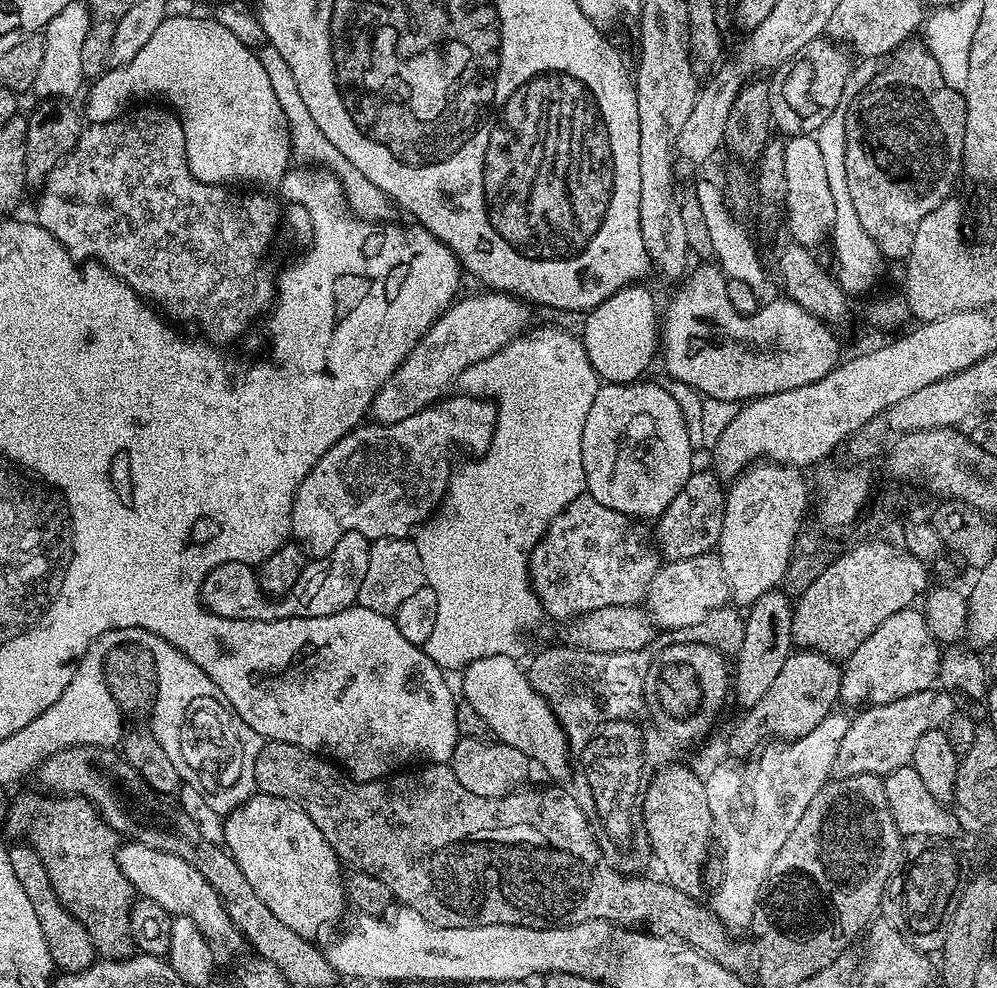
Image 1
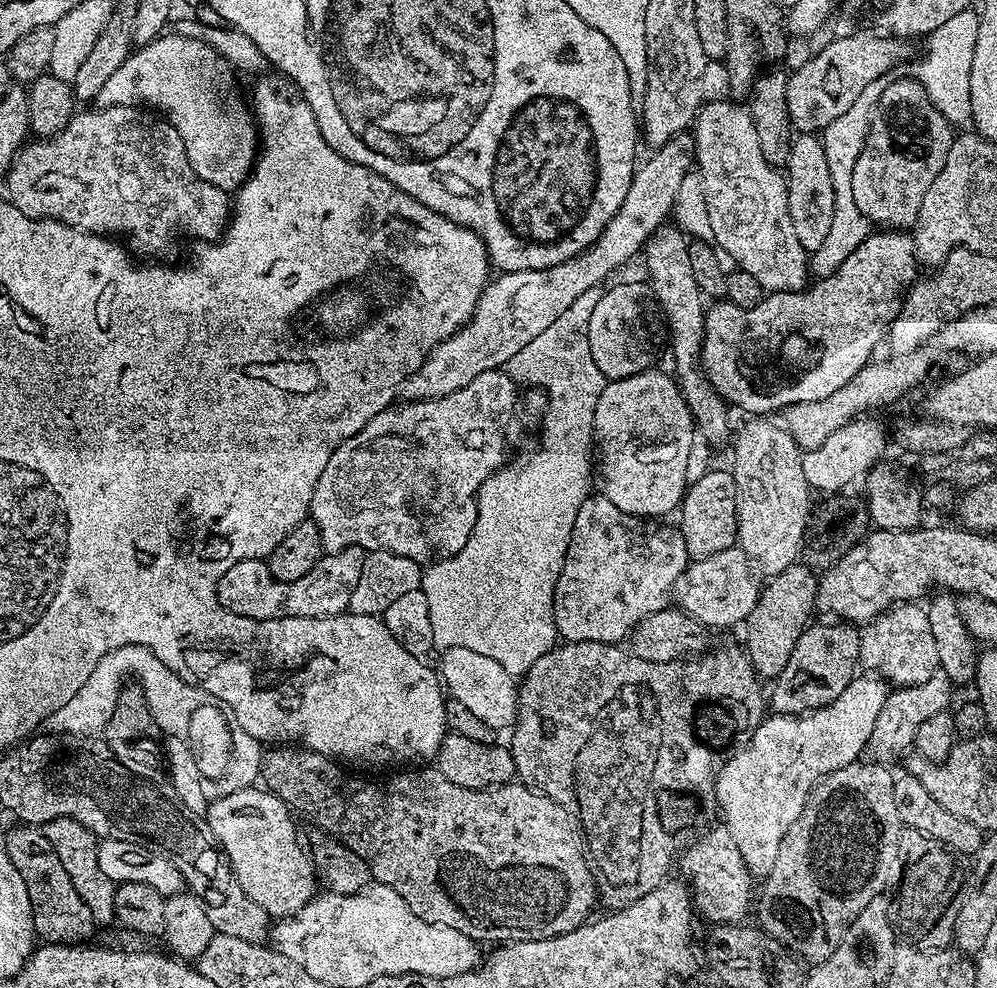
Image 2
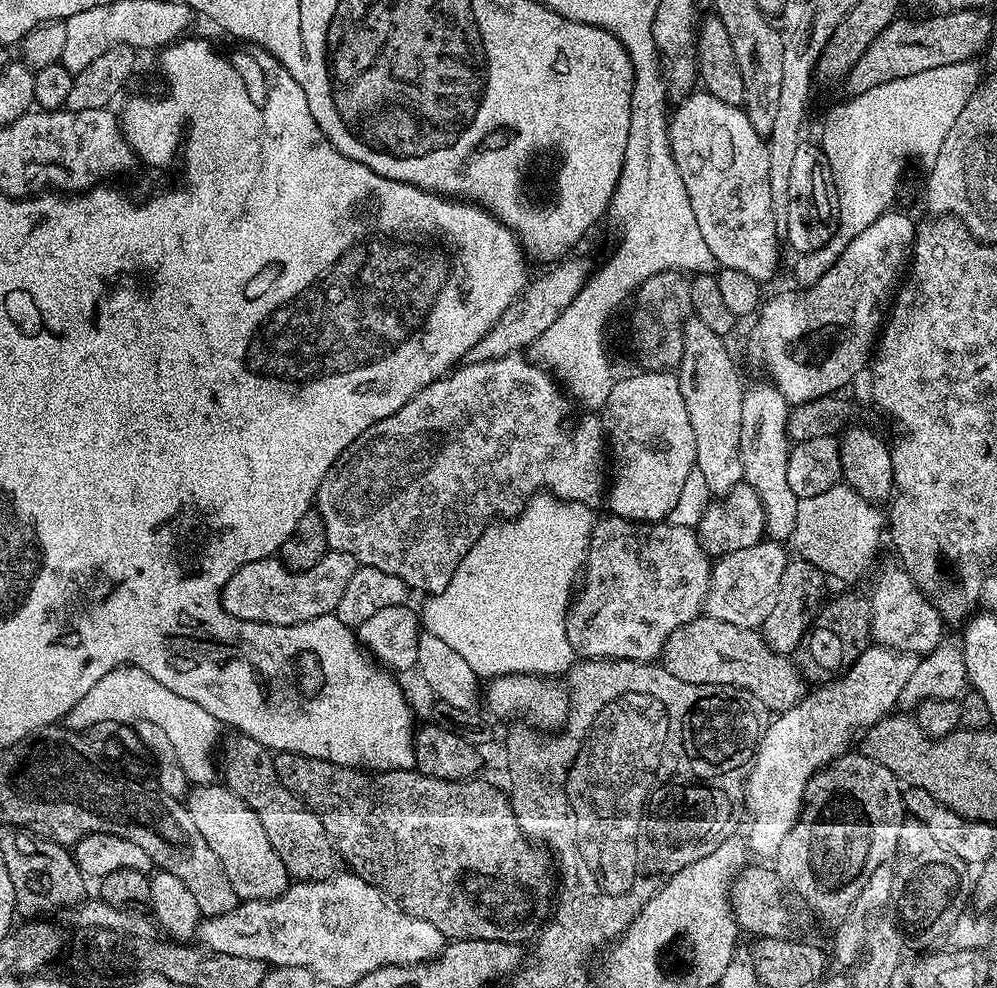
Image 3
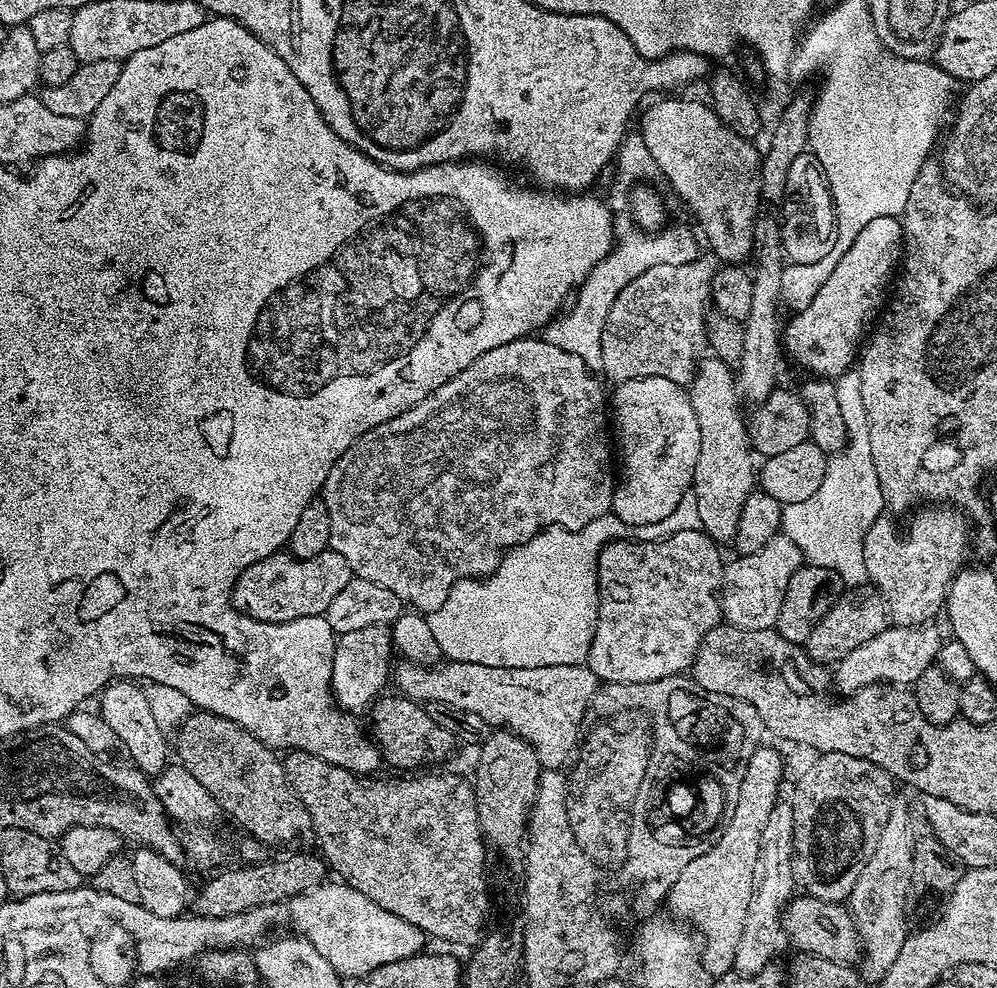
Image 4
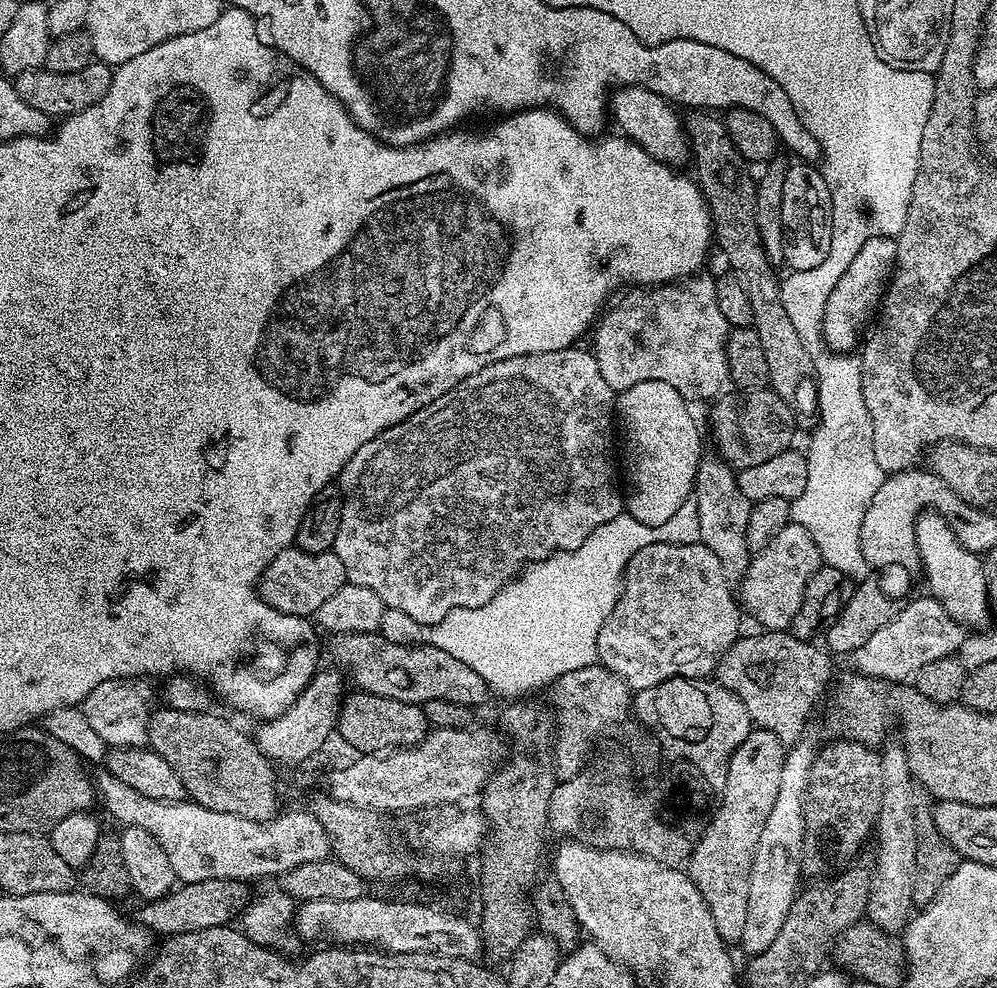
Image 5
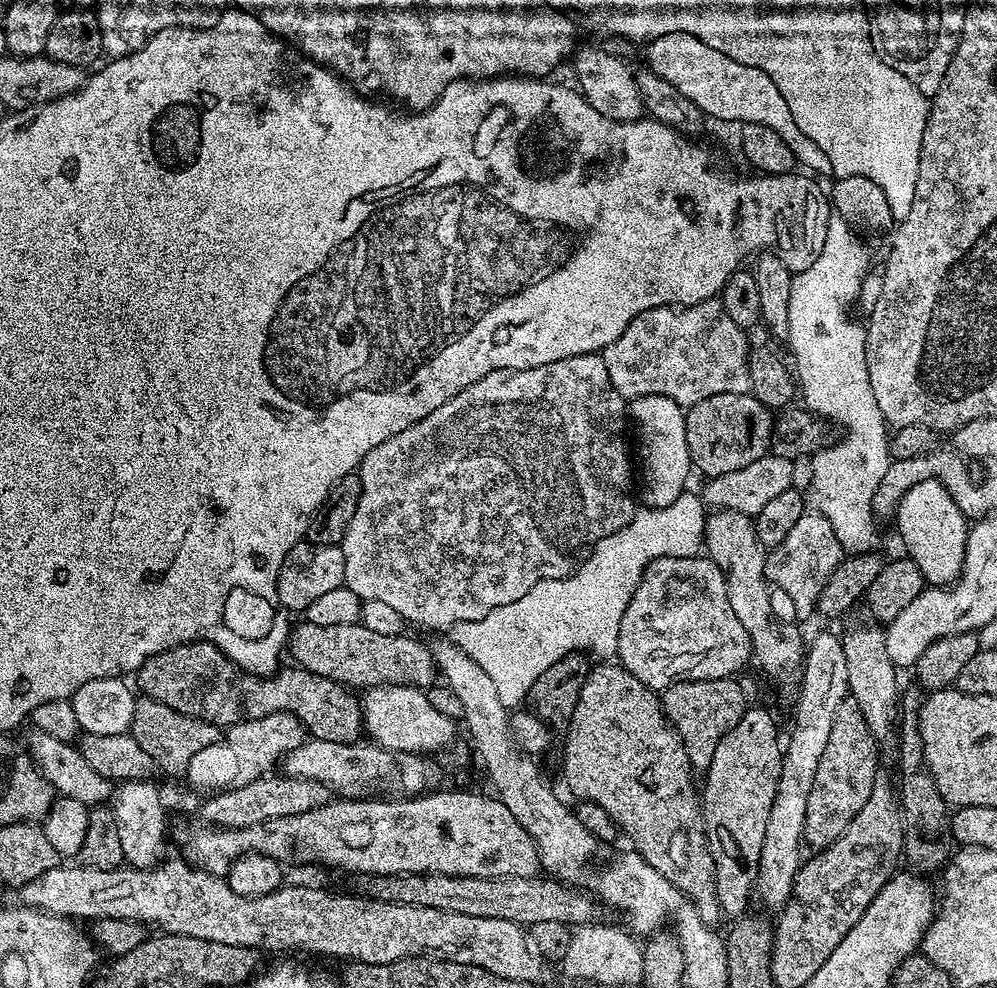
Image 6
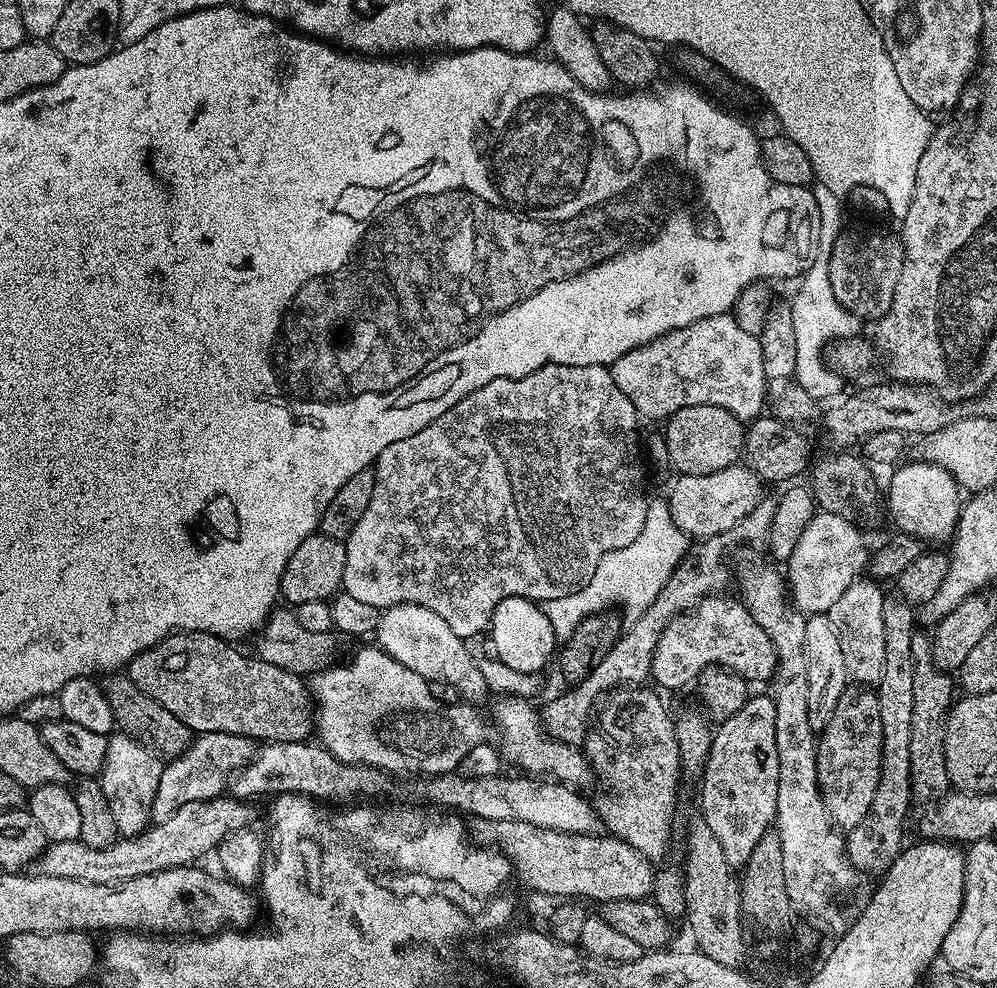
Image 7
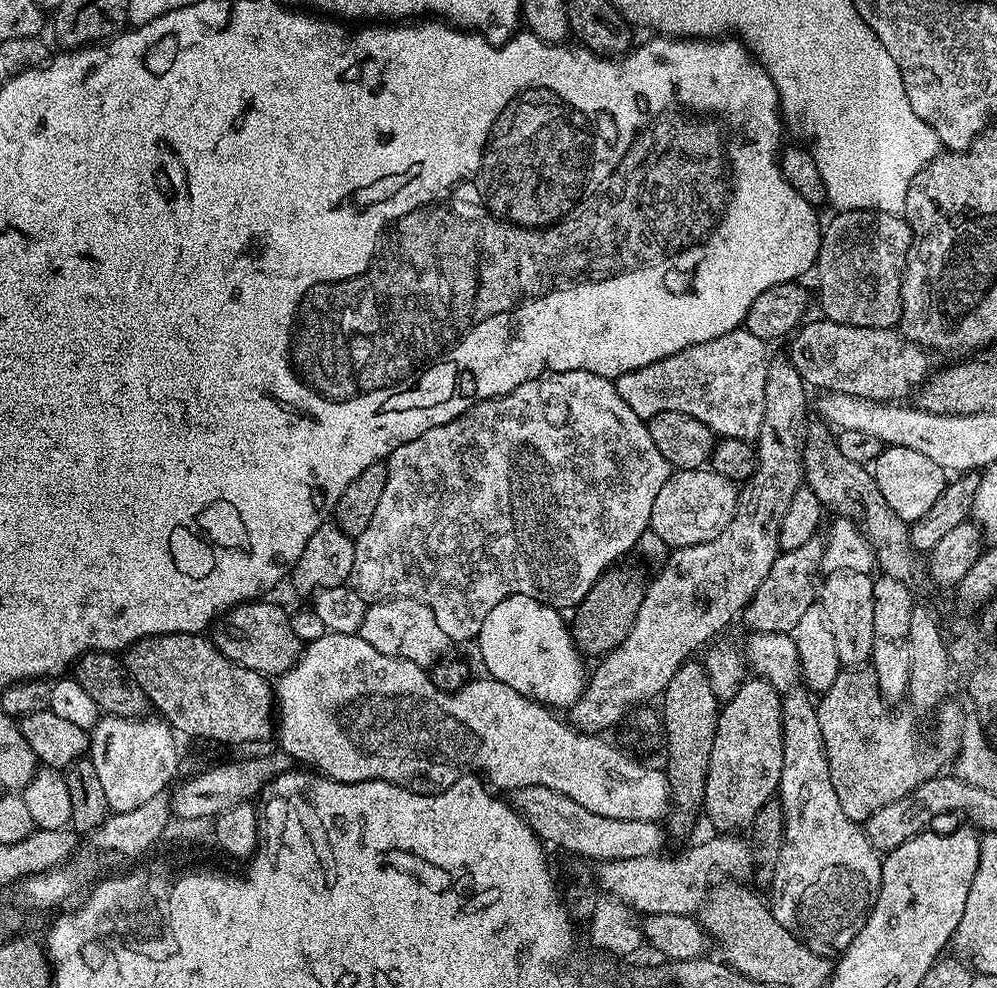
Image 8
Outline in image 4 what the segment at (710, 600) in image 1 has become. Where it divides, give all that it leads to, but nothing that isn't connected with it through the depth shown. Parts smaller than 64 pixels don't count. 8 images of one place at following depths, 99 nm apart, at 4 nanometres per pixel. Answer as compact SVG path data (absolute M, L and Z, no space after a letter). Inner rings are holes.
M778 534L762 546L762 550L754 550L754 554L737 555L736 560L729 559L724 566L724 582L720 607L727 623L742 630L766 630L776 627L776 619L782 610L782 598L786 598L786 586L790 586L790 578L805 563L804 555L786 538Z

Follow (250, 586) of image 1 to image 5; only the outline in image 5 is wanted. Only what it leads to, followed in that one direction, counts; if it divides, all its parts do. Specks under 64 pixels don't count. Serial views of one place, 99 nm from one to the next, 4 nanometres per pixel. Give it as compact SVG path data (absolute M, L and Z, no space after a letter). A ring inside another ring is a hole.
M293 546L282 550L268 563L266 570L260 575L258 591L261 600L274 606L274 610L291 616L312 618L315 617L318 606L327 602L344 583L346 570L342 566L342 558L338 558L335 552L310 554Z

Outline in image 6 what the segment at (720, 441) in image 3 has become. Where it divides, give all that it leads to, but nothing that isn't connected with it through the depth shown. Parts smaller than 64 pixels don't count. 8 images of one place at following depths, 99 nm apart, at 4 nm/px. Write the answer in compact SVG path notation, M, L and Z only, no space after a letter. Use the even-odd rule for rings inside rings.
M713 511L704 521L703 547L708 559L718 566L718 570L722 570L726 578L726 594L730 598L730 607L738 617L738 622L742 622L746 634L750 634L755 663L760 663L782 695L795 697L804 680L806 648L796 640L784 640L775 618L772 617L772 600L768 597L770 584L764 575L766 549L758 542L755 519L737 512Z

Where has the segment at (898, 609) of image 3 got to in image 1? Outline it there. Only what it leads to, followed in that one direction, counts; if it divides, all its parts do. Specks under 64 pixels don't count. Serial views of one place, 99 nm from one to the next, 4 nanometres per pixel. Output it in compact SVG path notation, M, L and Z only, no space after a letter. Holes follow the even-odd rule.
M915 607L898 610L848 657L840 677L840 700L871 706L894 702L915 692L927 692L940 675L941 651L941 645L928 629L923 611Z

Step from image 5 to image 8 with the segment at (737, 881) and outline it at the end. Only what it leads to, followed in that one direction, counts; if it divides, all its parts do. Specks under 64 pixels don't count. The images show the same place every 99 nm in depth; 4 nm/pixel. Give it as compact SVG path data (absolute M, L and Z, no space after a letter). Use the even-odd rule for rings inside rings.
M748 678L743 686L719 709L720 717L716 723L714 750L710 754L708 773L704 783L703 811L708 811L713 829L724 834L736 834L751 829L754 818L766 802L777 795L782 778L782 696L768 680Z

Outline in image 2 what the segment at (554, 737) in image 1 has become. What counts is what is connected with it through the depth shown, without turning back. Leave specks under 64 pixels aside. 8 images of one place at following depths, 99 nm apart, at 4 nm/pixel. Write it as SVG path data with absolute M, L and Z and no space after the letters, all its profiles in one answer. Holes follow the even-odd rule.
M465 647L443 649L441 656L444 657L440 660L438 676L451 699L464 703L473 715L497 732L509 729L515 723L519 704L518 684L504 667L498 665L494 658Z

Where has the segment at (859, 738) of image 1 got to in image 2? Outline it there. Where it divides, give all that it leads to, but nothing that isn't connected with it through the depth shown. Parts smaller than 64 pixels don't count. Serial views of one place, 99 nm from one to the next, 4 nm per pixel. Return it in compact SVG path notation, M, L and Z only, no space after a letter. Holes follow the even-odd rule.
M937 674L921 684L889 691L882 711L878 714L878 722L874 722L874 730L868 738L867 755L872 755L869 757L876 762L892 762L888 760L896 760L900 755L903 757L913 747L918 726L926 722L926 718L949 707L952 688L954 688L953 681L945 678L943 674Z

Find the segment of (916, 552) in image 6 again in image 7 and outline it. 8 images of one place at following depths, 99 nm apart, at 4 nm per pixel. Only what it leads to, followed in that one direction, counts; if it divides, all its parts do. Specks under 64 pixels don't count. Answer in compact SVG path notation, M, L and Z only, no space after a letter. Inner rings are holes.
M913 459L911 463L901 463L893 471L897 472L888 484L888 512L899 531L917 536L921 542L947 541L955 533L960 517L962 489L942 466L917 459Z

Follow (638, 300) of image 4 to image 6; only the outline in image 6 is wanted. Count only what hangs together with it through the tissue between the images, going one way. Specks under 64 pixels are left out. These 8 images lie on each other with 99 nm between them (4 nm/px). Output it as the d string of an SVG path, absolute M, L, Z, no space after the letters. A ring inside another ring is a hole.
M718 298L689 305L654 307L638 314L610 344L601 351L610 382L626 400L646 394L662 394L672 398L681 407L689 408L714 394L747 393L750 390L748 357L750 345L745 329L731 321L730 314Z

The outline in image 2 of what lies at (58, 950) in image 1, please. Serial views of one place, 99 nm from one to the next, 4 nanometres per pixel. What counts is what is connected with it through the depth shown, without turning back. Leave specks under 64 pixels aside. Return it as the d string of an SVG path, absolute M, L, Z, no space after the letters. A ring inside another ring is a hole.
M15 826L8 833L3 833L6 842L6 854L10 854L10 862L14 862L14 870L22 874L22 882L26 882L26 894L30 894L30 910L34 918L34 930L44 944L83 945L98 931L94 914L86 902L82 902L70 876L58 862L58 854L54 854L54 846L36 826Z

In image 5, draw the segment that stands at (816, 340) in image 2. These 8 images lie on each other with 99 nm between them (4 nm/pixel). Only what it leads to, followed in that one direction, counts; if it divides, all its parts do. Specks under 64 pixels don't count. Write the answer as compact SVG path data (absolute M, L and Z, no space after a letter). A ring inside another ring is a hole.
M872 236L858 250L858 254L854 255L853 262L842 274L842 278L838 278L838 286L834 286L834 291L826 302L822 339L831 351L848 354L855 349L852 347L856 343L856 347L861 343L862 337L865 335L866 329L881 303L886 285L895 267L896 242L890 236ZM868 319L870 319L869 324ZM864 327L866 327L865 332Z

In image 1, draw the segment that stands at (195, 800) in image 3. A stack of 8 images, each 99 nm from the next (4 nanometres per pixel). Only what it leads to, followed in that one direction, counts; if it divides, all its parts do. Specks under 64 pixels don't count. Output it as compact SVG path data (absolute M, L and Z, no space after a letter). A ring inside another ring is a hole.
M253 794L245 804L223 817L223 847L228 855L234 858L238 870L246 874L246 882L254 886L254 894L266 902L268 909L275 914L294 934L302 934L302 938L315 941L316 936L332 928L344 916L346 908L346 880L340 876L342 861L336 851L326 842L322 830L314 826L314 822L297 804L283 800L277 796Z

